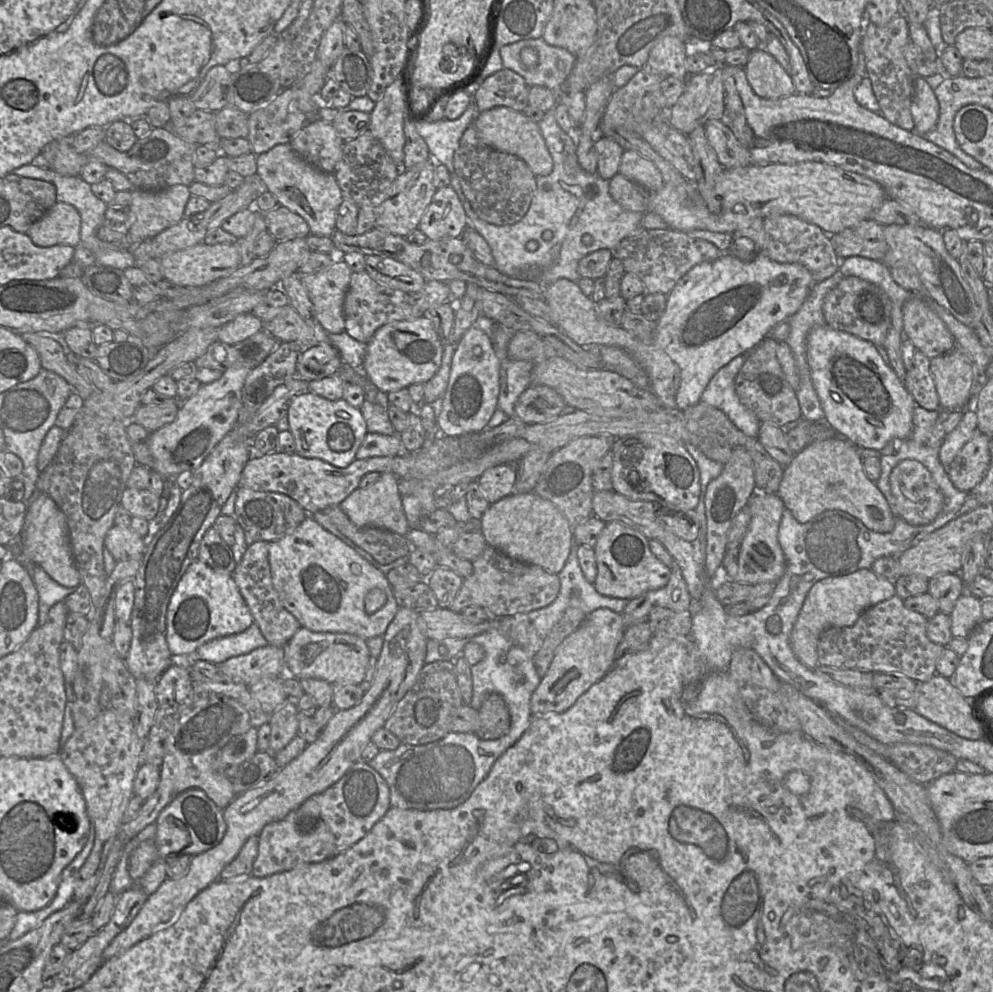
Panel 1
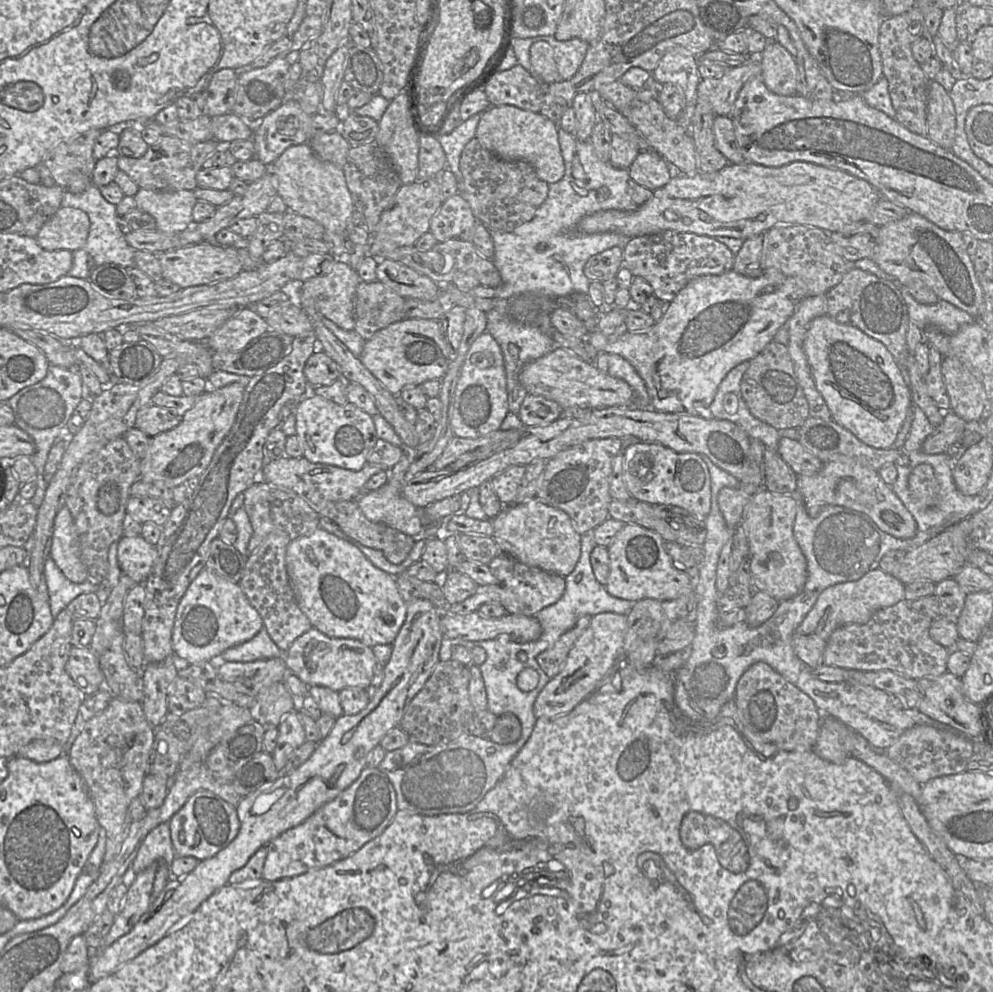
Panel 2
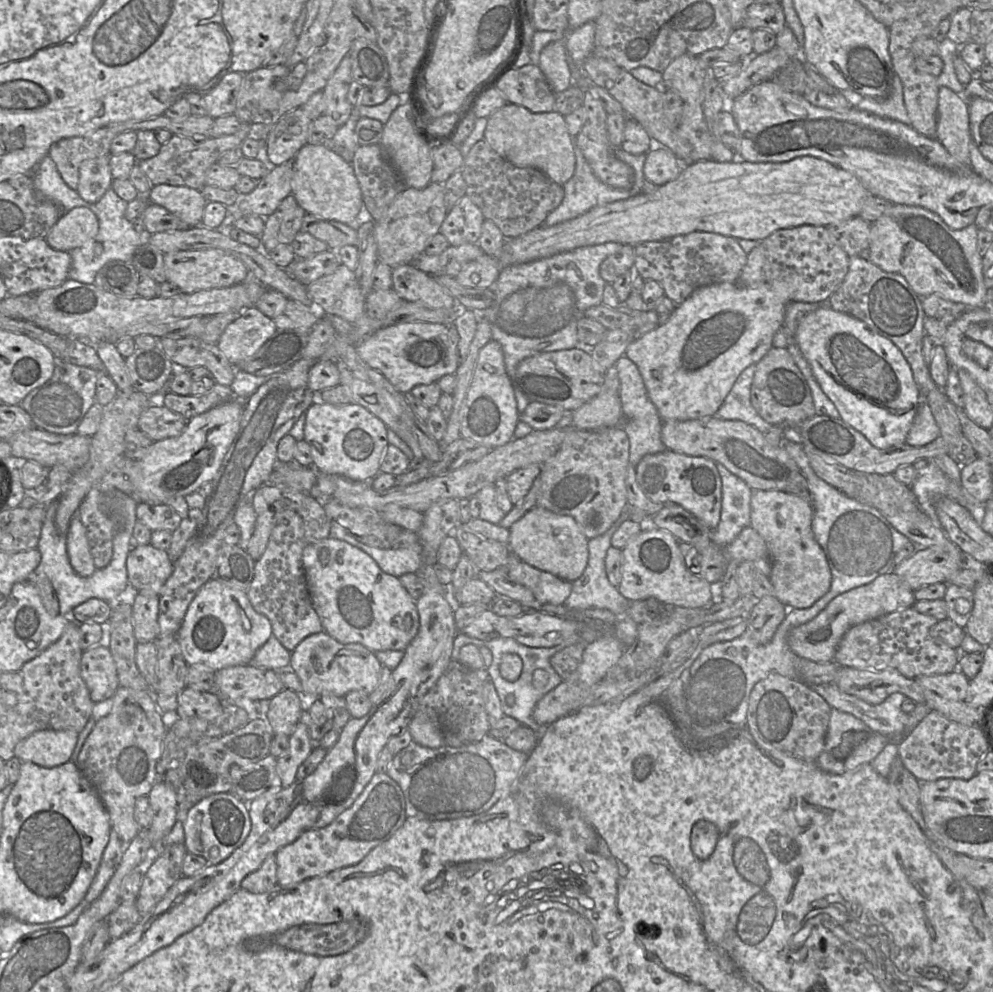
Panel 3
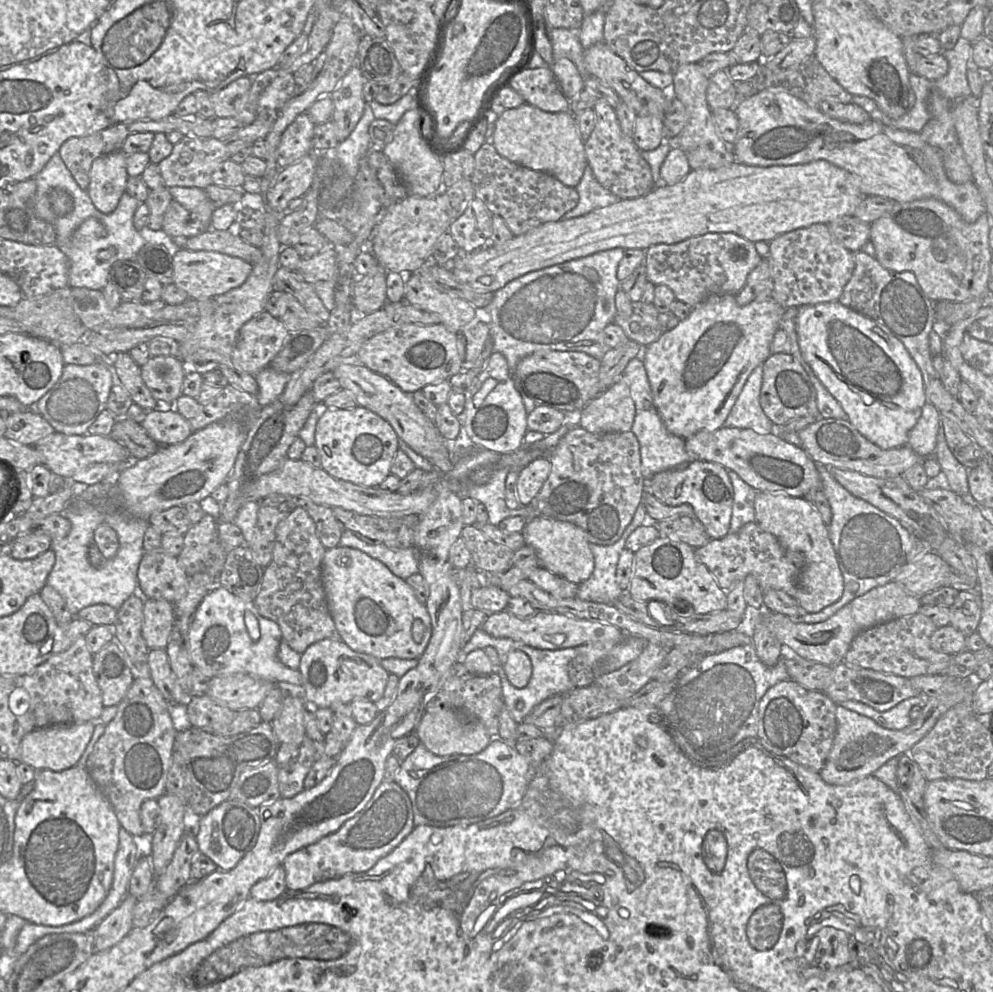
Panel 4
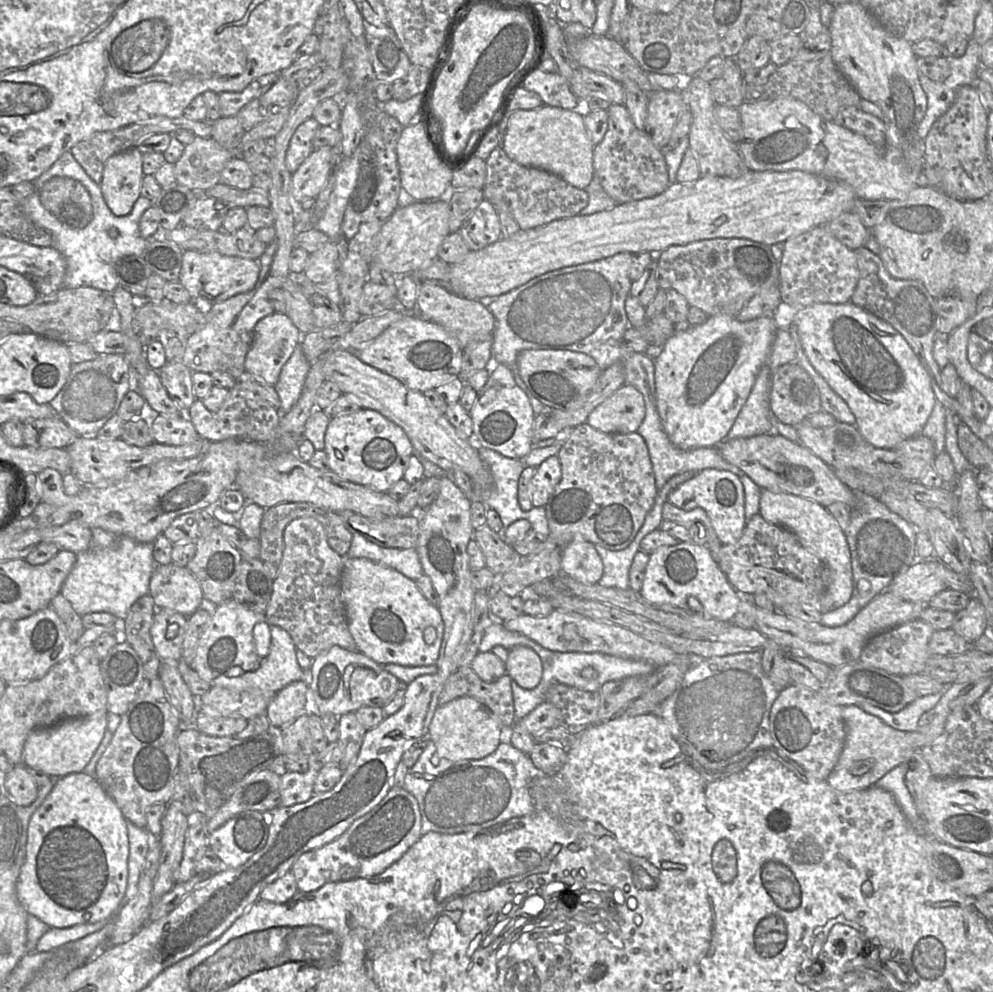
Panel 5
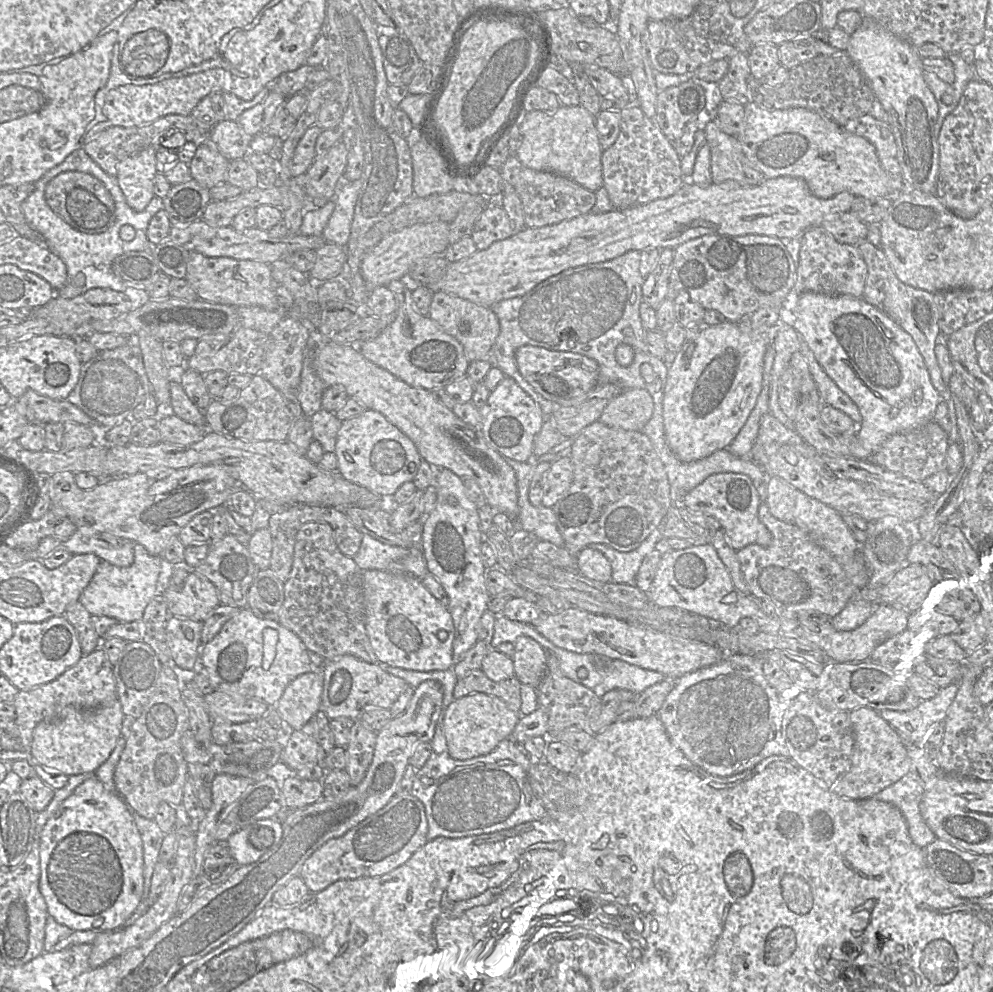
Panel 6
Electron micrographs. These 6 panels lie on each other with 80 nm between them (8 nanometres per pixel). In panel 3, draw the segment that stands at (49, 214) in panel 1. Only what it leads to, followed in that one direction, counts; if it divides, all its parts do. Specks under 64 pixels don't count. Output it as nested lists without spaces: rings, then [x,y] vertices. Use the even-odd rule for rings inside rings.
[[[76,207],[62,214],[44,239],[51,248],[70,252],[94,238],[98,231],[95,213],[86,207]]]

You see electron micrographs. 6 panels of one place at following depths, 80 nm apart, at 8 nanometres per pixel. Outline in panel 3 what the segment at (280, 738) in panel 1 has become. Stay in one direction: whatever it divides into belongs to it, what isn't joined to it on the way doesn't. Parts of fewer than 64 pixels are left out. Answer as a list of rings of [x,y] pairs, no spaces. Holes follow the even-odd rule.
[[[300,721],[295,732],[289,736],[289,748],[276,759],[282,788],[290,787],[296,782],[298,767],[307,759],[312,749],[308,729]]]

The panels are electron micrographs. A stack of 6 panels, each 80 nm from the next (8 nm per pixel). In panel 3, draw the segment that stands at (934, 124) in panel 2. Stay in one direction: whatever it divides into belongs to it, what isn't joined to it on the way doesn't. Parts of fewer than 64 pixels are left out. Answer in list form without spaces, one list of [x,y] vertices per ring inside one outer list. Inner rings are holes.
[[[947,87],[938,92],[936,139],[952,156],[970,166],[969,102]]]

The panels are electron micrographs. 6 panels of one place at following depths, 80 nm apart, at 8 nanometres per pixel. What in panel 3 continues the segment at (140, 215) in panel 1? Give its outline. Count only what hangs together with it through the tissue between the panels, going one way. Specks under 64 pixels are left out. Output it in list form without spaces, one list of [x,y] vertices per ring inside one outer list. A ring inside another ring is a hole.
[[[156,185],[147,193],[149,204],[161,206],[176,215],[189,228],[202,225],[207,200],[197,189],[185,186]]]

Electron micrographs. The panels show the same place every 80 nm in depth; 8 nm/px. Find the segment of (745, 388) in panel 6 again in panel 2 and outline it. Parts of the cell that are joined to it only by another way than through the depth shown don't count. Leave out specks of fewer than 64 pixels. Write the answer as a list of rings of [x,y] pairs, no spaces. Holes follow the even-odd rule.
[[[767,268],[756,278],[741,275],[734,270],[721,275],[700,276],[691,280],[668,303],[668,308],[659,322],[645,330],[627,331],[615,341],[609,341],[598,331],[600,310],[588,295],[574,293],[559,306],[565,306],[586,325],[592,363],[597,351],[605,351],[624,357],[635,367],[646,384],[653,409],[709,418],[709,407],[719,384],[728,372],[742,362],[749,362],[773,341],[776,332],[785,326],[798,304],[806,297],[807,287],[801,279],[786,276],[774,268]]]

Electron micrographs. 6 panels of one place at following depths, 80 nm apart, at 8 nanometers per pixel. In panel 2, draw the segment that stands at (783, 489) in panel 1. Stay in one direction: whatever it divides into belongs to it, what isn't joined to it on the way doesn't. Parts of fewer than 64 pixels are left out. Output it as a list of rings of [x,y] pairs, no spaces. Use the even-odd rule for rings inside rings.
[[[837,460],[824,463],[823,468],[812,476],[797,476],[797,494],[811,518],[817,517],[829,505],[843,506],[868,515],[884,532],[901,539],[915,536],[918,531],[917,522],[892,487],[884,482],[877,471],[866,467],[856,460]]]

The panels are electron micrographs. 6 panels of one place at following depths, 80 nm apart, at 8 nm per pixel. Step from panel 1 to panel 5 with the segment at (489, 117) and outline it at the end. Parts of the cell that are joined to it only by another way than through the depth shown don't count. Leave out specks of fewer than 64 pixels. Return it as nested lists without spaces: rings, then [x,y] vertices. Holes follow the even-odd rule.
[[[542,105],[530,110],[507,112],[498,124],[501,145],[510,159],[531,168],[555,174],[572,186],[585,189],[595,175],[594,144],[585,127],[583,112]]]

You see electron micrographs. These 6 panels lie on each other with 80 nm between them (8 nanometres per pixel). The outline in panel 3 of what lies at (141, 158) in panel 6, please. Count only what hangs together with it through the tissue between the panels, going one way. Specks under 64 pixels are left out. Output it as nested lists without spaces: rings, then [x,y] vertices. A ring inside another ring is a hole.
[[[110,156],[88,159],[80,166],[76,192],[87,202],[96,203],[111,188]]]

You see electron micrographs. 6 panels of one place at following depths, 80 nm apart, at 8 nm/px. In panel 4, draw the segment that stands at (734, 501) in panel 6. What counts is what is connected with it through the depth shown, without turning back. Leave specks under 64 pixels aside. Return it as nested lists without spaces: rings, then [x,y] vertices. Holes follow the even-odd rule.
[[[694,459],[645,479],[644,492],[670,506],[690,505],[712,539],[722,539],[729,534],[734,490],[726,468],[722,465]]]

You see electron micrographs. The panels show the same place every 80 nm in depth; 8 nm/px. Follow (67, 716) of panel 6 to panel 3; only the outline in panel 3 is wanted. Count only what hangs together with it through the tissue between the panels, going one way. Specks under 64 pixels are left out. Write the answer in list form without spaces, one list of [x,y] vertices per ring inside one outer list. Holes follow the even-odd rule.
[[[44,729],[32,733],[15,747],[15,757],[42,767],[55,767],[70,761],[79,732]]]

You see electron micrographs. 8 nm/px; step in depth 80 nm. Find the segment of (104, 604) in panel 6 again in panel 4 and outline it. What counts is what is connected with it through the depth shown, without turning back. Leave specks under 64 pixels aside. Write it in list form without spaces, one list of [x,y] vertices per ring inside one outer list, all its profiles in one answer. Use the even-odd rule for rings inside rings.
[[[115,483],[90,485],[79,496],[72,498],[60,515],[69,519],[71,530],[65,538],[52,540],[51,550],[55,554],[55,563],[47,584],[63,597],[74,616],[81,609],[95,604],[106,604],[119,609],[138,590],[137,571],[147,552],[143,548],[143,537],[150,525],[145,519],[125,511]],[[102,523],[116,531],[119,548],[111,559],[105,559],[100,566],[93,566],[89,562],[89,548],[93,545],[95,529]]]

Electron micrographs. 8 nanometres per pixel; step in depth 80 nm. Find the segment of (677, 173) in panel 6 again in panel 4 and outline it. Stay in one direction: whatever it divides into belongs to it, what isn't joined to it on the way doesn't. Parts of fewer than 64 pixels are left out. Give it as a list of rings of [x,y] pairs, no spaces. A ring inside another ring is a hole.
[[[604,100],[593,106],[596,115],[595,127],[584,142],[585,154],[595,178],[607,190],[621,200],[637,198],[652,191],[656,184],[647,161],[634,143],[632,136],[623,133],[616,110]]]

